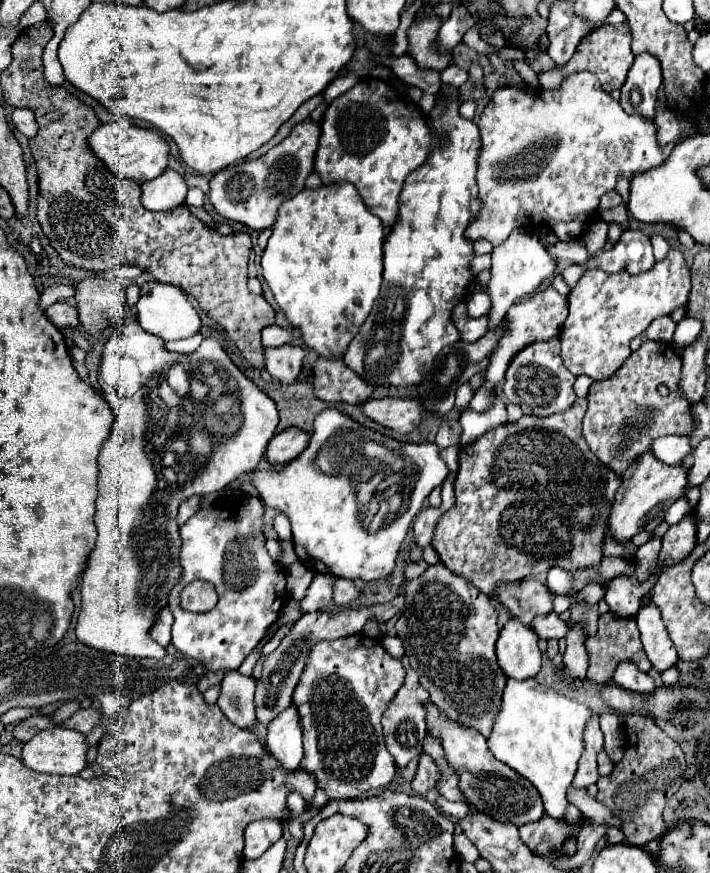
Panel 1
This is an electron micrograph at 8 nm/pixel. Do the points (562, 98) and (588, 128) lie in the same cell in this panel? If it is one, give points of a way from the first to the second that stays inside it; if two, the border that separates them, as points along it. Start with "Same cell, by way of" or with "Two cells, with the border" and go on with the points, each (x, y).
Same cell, by way of (568, 121)

